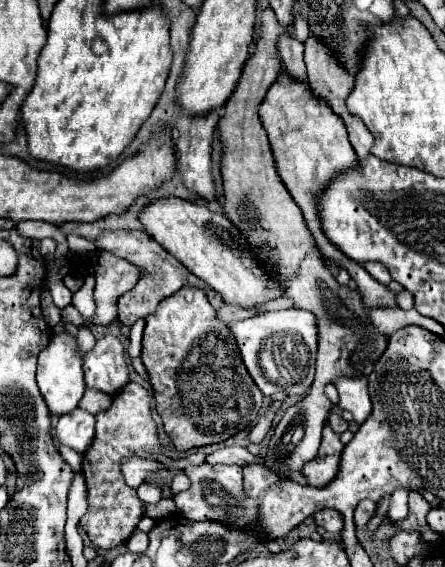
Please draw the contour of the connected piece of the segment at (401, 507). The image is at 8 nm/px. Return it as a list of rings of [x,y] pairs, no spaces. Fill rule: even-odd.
[[[396,488],[392,494],[392,504],[388,510],[390,520],[404,520],[408,516],[408,488]]]

